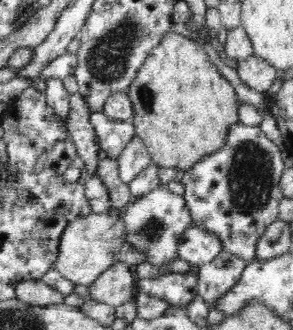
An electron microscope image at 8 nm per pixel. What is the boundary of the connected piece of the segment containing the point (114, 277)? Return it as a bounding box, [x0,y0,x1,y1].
[88,261,134,307]

